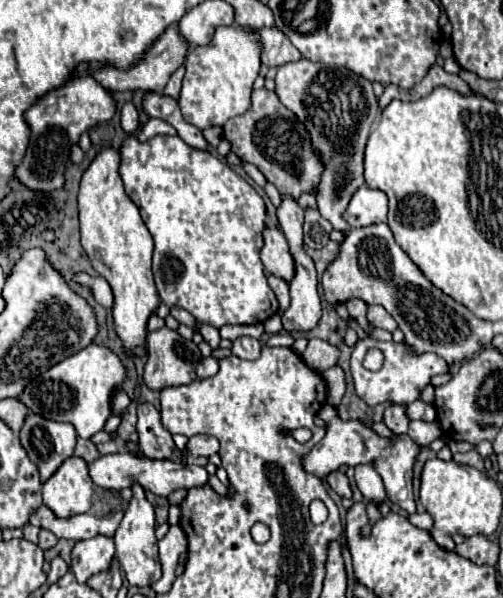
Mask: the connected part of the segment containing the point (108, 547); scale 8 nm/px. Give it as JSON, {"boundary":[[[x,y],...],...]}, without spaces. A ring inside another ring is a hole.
{"boundary":[[[93,536],[91,540],[79,540],[73,546],[71,572],[75,574],[77,582],[87,582],[91,574],[107,570],[113,556],[115,544],[109,536]]]}

